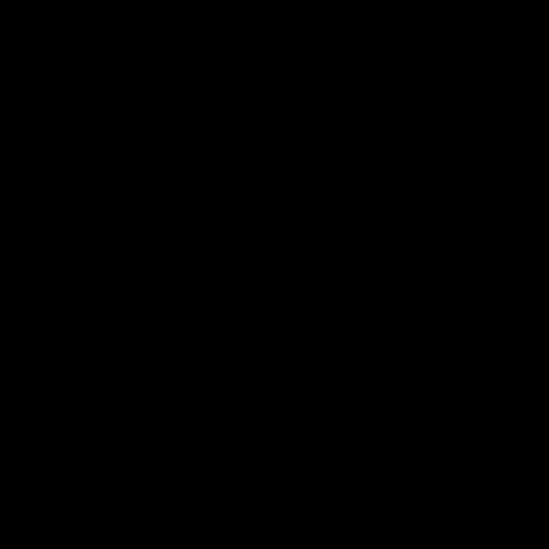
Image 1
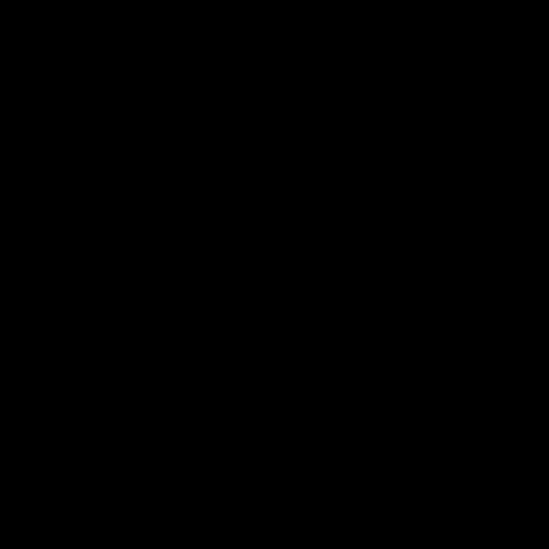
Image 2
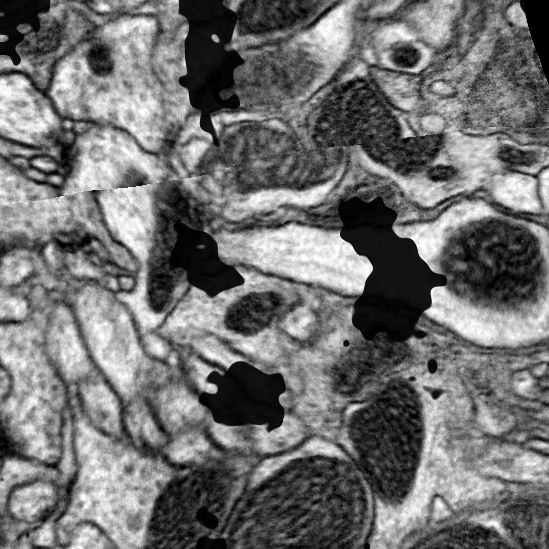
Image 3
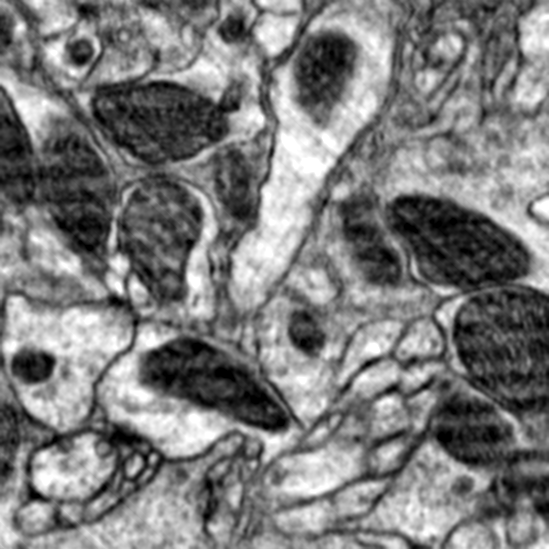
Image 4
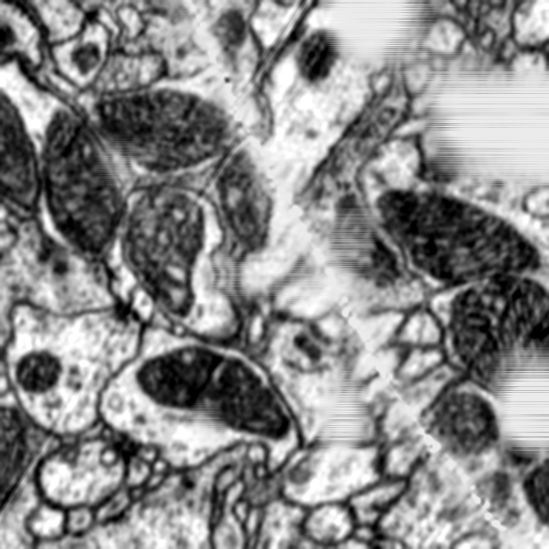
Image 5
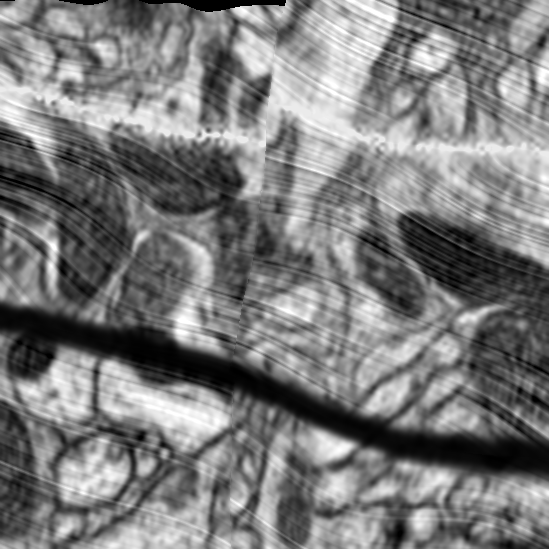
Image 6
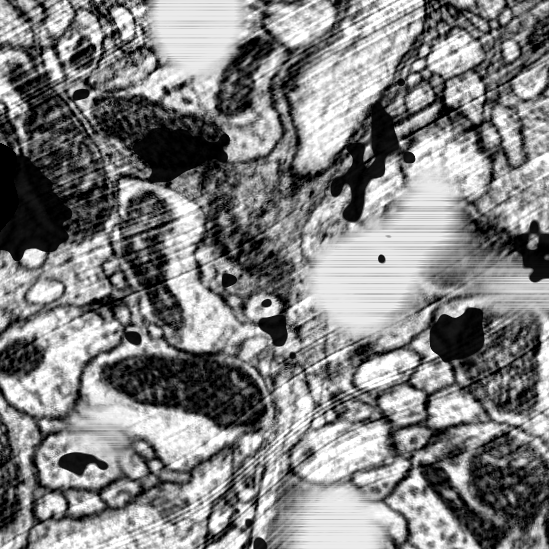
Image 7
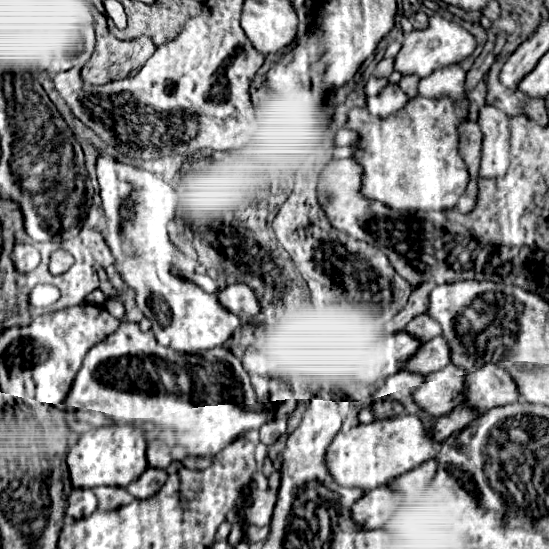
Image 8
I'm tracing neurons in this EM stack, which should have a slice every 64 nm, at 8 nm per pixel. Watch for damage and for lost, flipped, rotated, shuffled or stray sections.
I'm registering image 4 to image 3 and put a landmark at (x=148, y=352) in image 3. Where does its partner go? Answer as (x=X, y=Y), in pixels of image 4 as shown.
(x=323, y=443)

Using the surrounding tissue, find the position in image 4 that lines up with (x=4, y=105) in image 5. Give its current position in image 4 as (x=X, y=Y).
(x=0, y=96)

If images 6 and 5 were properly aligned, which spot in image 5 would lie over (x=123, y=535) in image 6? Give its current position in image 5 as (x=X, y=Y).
(x=115, y=534)

